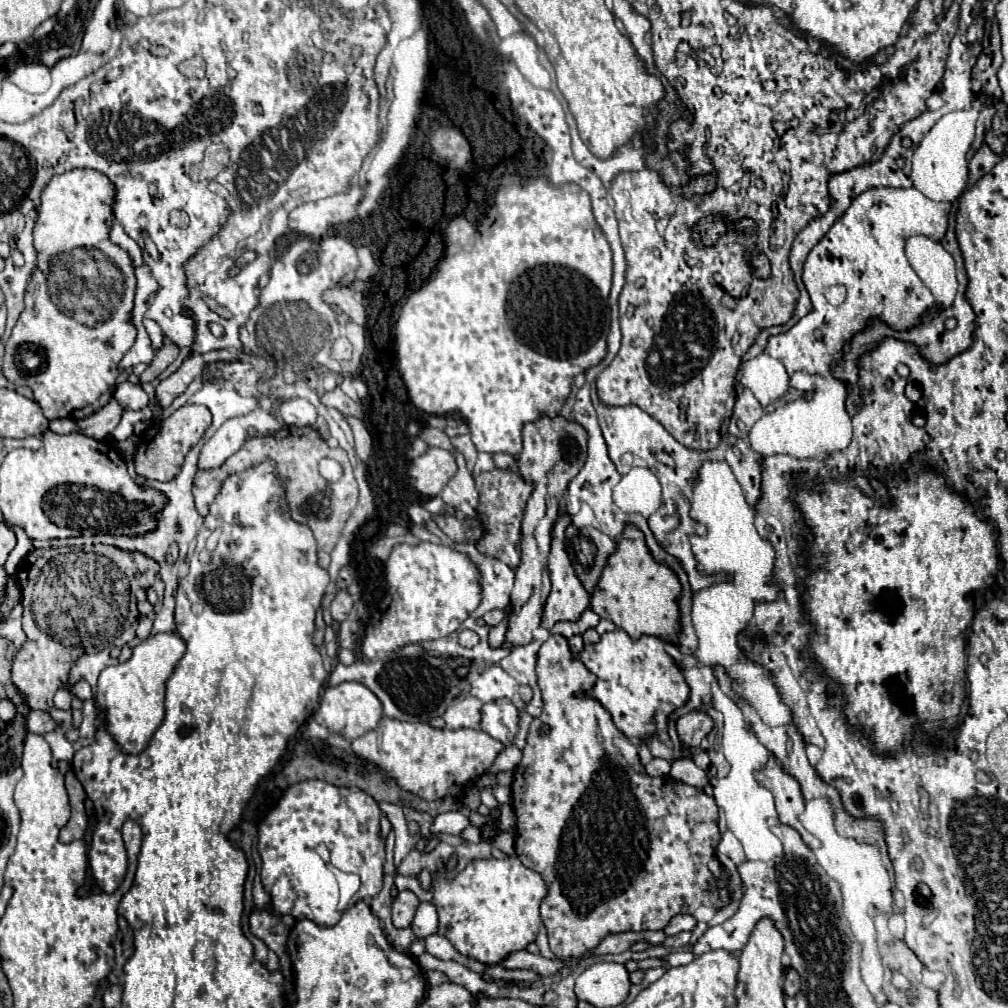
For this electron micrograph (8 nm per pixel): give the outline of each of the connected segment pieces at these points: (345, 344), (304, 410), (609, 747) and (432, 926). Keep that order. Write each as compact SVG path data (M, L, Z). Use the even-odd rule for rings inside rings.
M338 337L334 341L334 345L332 345L332 357L336 361L346 361L346 359L352 357L352 345L350 345L350 341L346 337Z
M288 399L280 403L278 411L286 421L286 425L296 425L296 427L314 427L318 417L318 409L306 399Z
M550 635L548 641L540 647L538 651L538 685L542 689L542 699L544 699L544 711L540 717L536 717L530 725L528 737L526 737L526 747L524 747L524 757L520 765L514 769L514 783L512 783L512 807L518 817L516 825L516 853L520 861L538 871L544 881L548 883L548 897L540 905L540 915L542 923L548 929L548 941L550 949L558 959L572 959L580 957L586 951L594 949L608 933L622 933L622 931L648 931L648 929L664 929L674 915L680 913L694 913L700 905L708 905L712 909L722 909L724 905L730 903L730 889L728 889L728 875L720 863L712 865L712 871L708 869L710 859L716 859L716 845L720 841L720 831L718 831L718 807L712 797L708 797L702 789L690 787L682 781L676 781L672 777L650 777L644 767L638 765L628 765L626 759L620 755L620 751L614 747L614 737L618 737L618 729L612 723L610 713L594 699L580 695L586 689L590 689L596 681L596 677L576 659L572 659L570 647L566 637L562 635ZM540 725L548 725L550 731L546 735L540 733Z
M420 903L416 917L414 917L414 933L424 939L432 933L436 933L438 929L438 915L436 915L436 907L432 903Z

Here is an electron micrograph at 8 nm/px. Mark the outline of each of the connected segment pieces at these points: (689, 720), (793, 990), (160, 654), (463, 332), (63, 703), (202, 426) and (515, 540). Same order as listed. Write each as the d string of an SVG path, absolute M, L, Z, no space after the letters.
M694 711L680 717L676 727L678 727L680 739L688 747L694 747L694 745L700 745L708 737L708 733L714 729L714 719L704 711Z
M788 969L786 979L784 979L784 993L788 997L794 997L800 991L800 975L796 975L796 971Z
M158 633L134 647L126 663L106 667L98 677L96 707L106 709L108 731L126 753L140 753L164 719L164 683L186 651L186 643L176 633Z
M506 175L498 187L498 193L494 197L494 223L492 225L480 225L478 227L478 239L472 245L472 249L460 251L454 257L444 257L438 263L438 269L420 287L419 290L410 292L400 309L400 317L394 327L394 353L395 364L404 379L404 385L408 389L408 395L412 403L424 411L424 413L460 413L468 427L474 445L478 451L488 453L510 453L514 457L522 451L522 427L528 421L536 421L540 415L554 417L560 413L564 401L570 395L570 387L574 383L574 377L594 365L598 365L606 355L606 337L610 329L610 307L608 307L608 293L612 285L612 251L610 245L594 221L590 197L584 189L580 189L574 183L554 187L548 181L534 179L522 183L520 177Z
M62 687L60 691L56 691L54 695L54 705L58 709L70 709L70 703L72 703L72 693L68 691L68 687Z
M184 405L184 407L176 409L170 417L158 421L154 425L162 425L162 427L150 427L150 429L146 429L144 437L140 437L136 459L134 459L136 473L144 475L146 479L170 481L172 477L178 475L186 453L200 441L200 437L212 425L212 415L210 415L208 407L204 407L204 405Z
M492 469L486 473L480 473L474 477L476 489L480 493L480 503L478 503L478 517L484 525L484 535L476 543L478 551L482 555L500 559L502 563L510 567L520 565L520 523L524 517L524 507L526 501L530 499L534 491L534 483L526 481L520 473L514 473L510 469Z

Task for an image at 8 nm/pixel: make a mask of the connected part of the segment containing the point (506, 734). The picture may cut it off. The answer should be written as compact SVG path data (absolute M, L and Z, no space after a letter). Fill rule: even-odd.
M496 699L492 703L482 705L482 723L480 729L490 737L502 741L504 745L514 743L516 733L520 729L518 709L510 699Z

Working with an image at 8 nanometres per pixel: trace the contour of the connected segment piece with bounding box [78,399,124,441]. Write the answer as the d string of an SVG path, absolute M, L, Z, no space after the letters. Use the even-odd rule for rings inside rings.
M110 399L110 403L104 405L100 411L92 413L92 415L86 417L86 419L80 419L80 421L78 421L78 427L80 427L80 431L82 431L84 435L102 441L102 439L106 439L106 437L114 431L114 427L120 423L122 413L124 413L124 407L122 407L116 399Z

